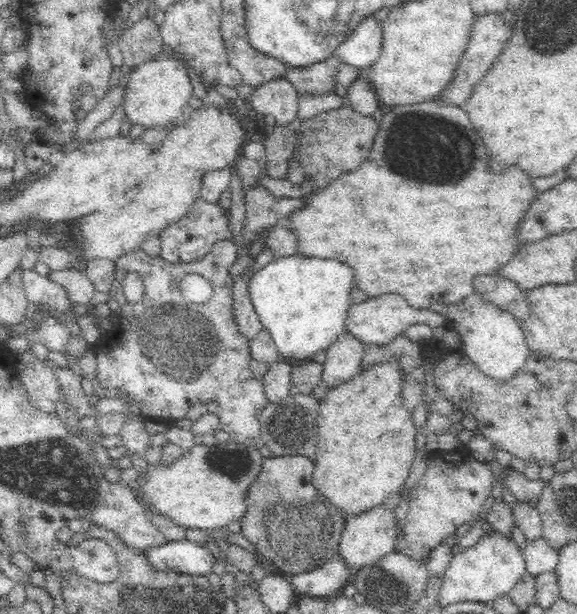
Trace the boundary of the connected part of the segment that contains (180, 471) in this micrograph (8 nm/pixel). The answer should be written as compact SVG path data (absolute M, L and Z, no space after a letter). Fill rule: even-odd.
M229 438L224 442L211 446L196 445L188 454L179 459L171 467L165 469L162 465L154 467L149 465L145 476L139 476L138 481L149 492L151 500L157 504L159 511L167 513L177 522L179 528L193 528L210 531L215 528L224 528L233 523L241 522L249 511L249 493L251 485L254 485L263 471L266 459L255 445L241 445Z

